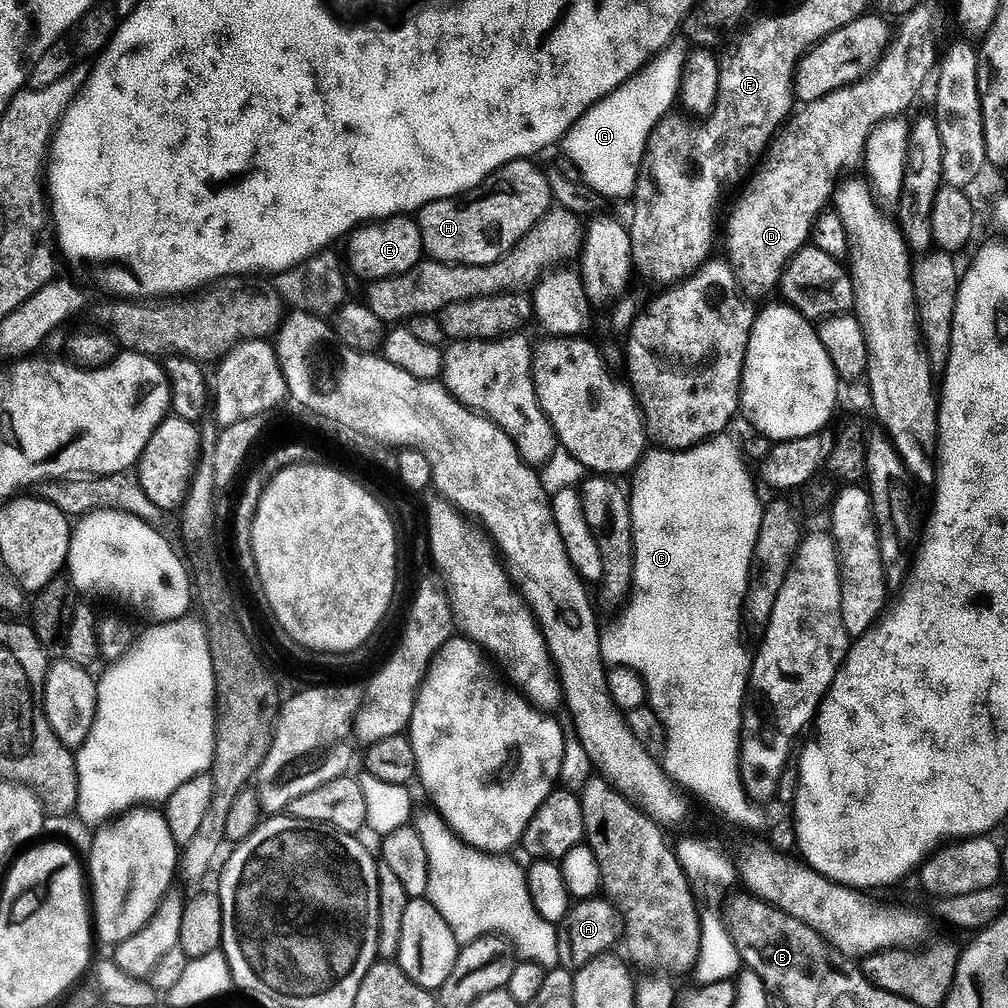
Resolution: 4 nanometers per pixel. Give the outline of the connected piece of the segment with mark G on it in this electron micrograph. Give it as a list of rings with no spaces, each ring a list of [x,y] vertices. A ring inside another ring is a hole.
[[[680,38],[673,39],[621,88],[615,88],[605,100],[599,100],[564,137],[562,149],[580,171],[579,179],[600,196],[609,201],[624,200],[637,191],[648,139],[660,120],[673,111],[672,103],[675,100],[677,103],[681,95],[685,59],[683,42]]]

